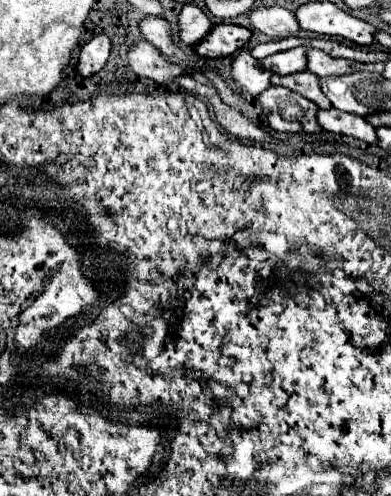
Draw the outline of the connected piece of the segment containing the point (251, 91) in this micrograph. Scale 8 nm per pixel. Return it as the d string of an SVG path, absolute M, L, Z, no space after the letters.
M241 49L231 63L231 79L239 85L245 95L257 97L269 87L269 77L273 73L261 69L259 61L251 57L247 49Z

